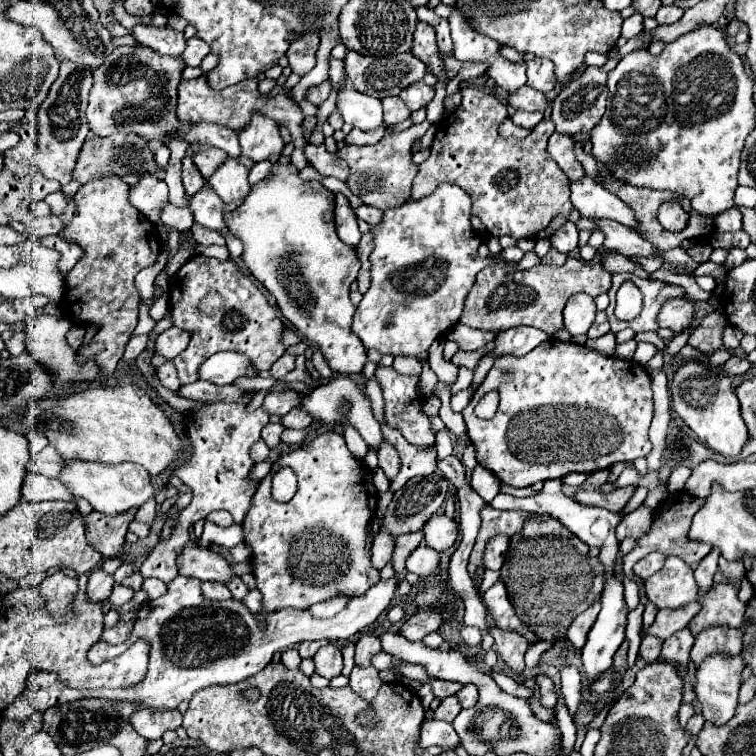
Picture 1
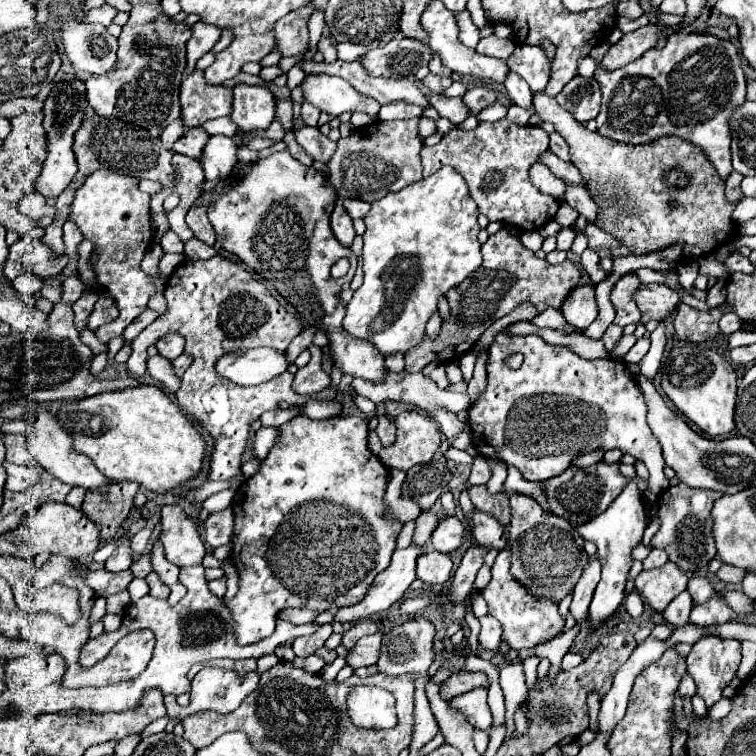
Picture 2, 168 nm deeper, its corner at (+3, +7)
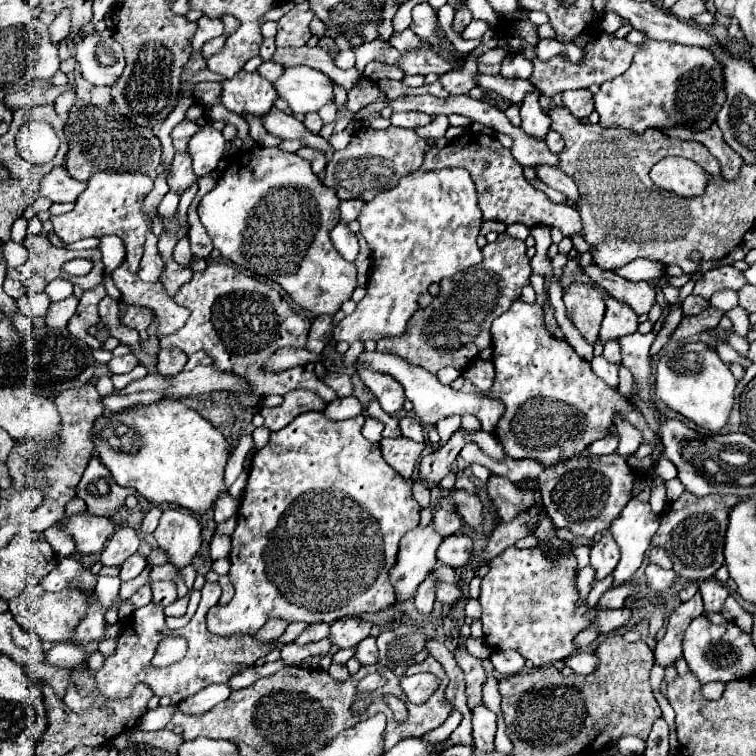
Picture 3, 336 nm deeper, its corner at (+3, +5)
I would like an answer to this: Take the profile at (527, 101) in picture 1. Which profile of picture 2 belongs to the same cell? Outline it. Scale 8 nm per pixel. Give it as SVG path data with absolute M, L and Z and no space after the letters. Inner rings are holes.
M536 92L532 106L544 122L552 122L556 132L562 134L570 146L574 166L588 178L588 192L598 204L596 226L620 238L636 254L648 254L674 242L686 242L684 258L700 258L736 234L736 224L730 220L734 204L726 202L724 182L716 178L712 164L696 146L676 136L666 136L642 146L614 142L576 122L572 114L558 106L546 92ZM670 170L684 172L688 184L682 188L668 186L664 176Z

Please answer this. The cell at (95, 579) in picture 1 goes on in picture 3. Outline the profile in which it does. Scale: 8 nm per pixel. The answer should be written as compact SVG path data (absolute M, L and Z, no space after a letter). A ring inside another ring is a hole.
M120 528L114 532L106 548L102 550L100 562L104 566L122 566L124 560L138 550L138 544L140 544L140 538L134 528Z

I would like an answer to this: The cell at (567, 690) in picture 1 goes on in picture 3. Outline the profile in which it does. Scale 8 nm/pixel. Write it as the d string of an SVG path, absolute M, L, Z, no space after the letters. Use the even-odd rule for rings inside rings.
M576 652L570 658L566 658L566 664L576 672L576 674L592 674L598 668L598 660L594 654L586 652Z

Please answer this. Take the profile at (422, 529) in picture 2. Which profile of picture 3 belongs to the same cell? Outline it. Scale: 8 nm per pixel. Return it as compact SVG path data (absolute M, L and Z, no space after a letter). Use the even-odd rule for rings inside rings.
M440 508L434 512L434 528L442 534L442 536L452 536L452 534L458 534L464 526L462 522L462 516L454 510L446 510L446 508Z

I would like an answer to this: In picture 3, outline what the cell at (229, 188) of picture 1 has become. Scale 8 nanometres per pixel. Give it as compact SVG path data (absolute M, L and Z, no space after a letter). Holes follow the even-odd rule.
M210 124L202 126L200 132L196 132L196 136L192 136L192 140L188 142L188 154L192 156L194 174L204 176L212 172L222 158L224 146L226 140L220 130L216 130Z

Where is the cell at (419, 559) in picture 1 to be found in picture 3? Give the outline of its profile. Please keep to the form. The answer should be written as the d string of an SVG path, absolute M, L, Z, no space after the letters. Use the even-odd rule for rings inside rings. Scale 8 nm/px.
M440 582L440 586L438 586L438 590L436 590L436 600L440 602L440 604L444 604L444 606L450 606L450 608L454 608L460 600L464 598L464 594L462 594L462 590L458 588L458 586L454 586L454 584L444 584L444 582Z

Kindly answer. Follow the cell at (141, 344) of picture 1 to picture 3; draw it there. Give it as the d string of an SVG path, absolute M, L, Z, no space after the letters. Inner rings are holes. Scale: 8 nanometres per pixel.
M128 354L128 356L122 356L122 358L112 358L110 362L108 362L108 370L112 372L112 374L126 374L126 372L130 372L132 368L136 368L140 362L136 362L136 358L132 356L132 354Z

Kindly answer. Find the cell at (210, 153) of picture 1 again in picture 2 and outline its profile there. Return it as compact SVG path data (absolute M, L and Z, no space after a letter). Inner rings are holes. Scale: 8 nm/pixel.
M192 128L192 130L186 130L176 140L176 144L172 146L172 150L178 152L178 154L184 154L188 158L196 158L198 160L206 144L208 144L208 134L202 128Z

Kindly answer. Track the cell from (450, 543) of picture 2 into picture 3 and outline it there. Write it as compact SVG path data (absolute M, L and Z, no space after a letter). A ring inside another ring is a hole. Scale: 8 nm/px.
M464 534L448 536L438 548L438 560L452 566L452 568L464 568L470 564L472 558L472 540Z

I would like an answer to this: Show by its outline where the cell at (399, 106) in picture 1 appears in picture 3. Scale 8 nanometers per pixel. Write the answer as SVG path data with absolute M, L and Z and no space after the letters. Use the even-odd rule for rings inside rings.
M396 112L392 116L392 126L400 126L400 128L420 128L426 126L428 122L430 116L422 112Z

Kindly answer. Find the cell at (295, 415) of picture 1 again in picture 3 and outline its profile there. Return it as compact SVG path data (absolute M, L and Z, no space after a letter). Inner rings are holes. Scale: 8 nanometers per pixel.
M350 396L350 398L336 398L334 402L328 404L328 408L324 410L324 414L332 420L346 420L346 418L354 418L358 414L362 414L362 404L358 398Z

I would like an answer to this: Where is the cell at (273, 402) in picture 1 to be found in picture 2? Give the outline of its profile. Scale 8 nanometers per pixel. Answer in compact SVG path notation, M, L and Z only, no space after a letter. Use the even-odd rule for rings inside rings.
M312 346L310 350L312 350L312 360L296 372L294 382L292 382L292 388L298 394L314 394L314 392L328 388L328 384L330 384L330 376L320 366L322 350L318 346Z

